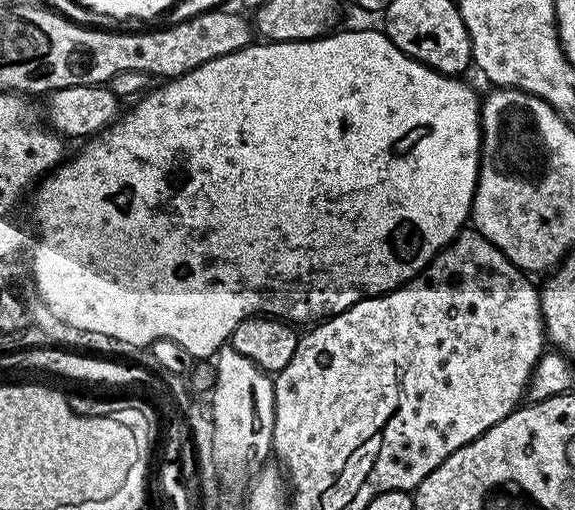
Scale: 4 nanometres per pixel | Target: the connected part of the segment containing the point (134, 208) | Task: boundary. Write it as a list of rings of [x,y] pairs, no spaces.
[[[334,31],[326,34],[320,40],[300,40],[299,42],[254,42],[249,47],[223,54],[219,58],[211,58],[211,62],[203,62],[203,66],[195,66],[187,74],[170,79],[162,88],[146,91],[136,101],[133,112],[120,117],[117,123],[109,125],[104,132],[92,137],[89,144],[77,157],[66,159],[64,163],[53,169],[52,173],[36,185],[37,197],[33,200],[33,216],[37,219],[37,232],[41,237],[33,248],[33,257],[29,260],[29,268],[33,271],[33,280],[37,283],[35,289],[42,305],[46,304],[48,315],[56,316],[67,326],[79,330],[83,334],[94,332],[97,336],[110,336],[121,344],[130,344],[133,348],[148,349],[156,340],[179,342],[194,358],[201,356],[216,357],[219,349],[226,347],[232,332],[249,317],[264,314],[266,317],[280,318],[286,322],[309,320],[320,322],[330,316],[338,316],[343,310],[355,306],[355,302],[365,300],[368,296],[383,296],[408,284],[429,266],[433,257],[441,249],[457,237],[458,232],[466,227],[473,210],[473,195],[477,189],[477,171],[481,169],[481,100],[473,88],[464,84],[464,79],[456,76],[445,76],[426,64],[420,64],[415,58],[403,54],[385,35],[384,31],[377,32],[341,32]]]

